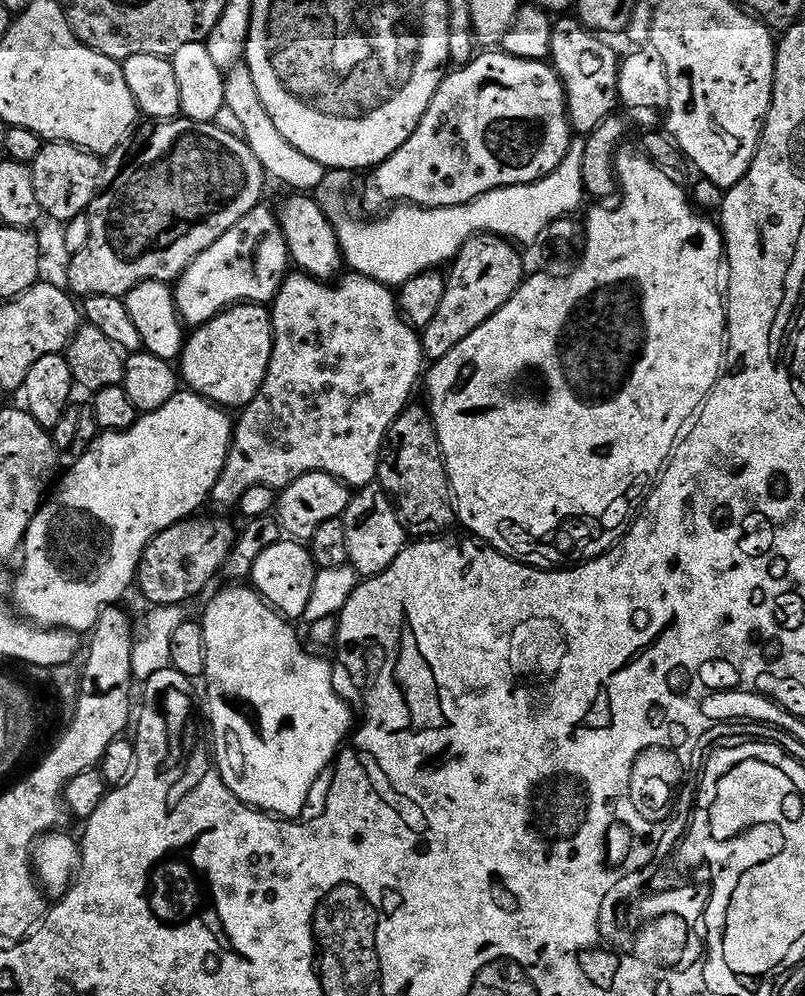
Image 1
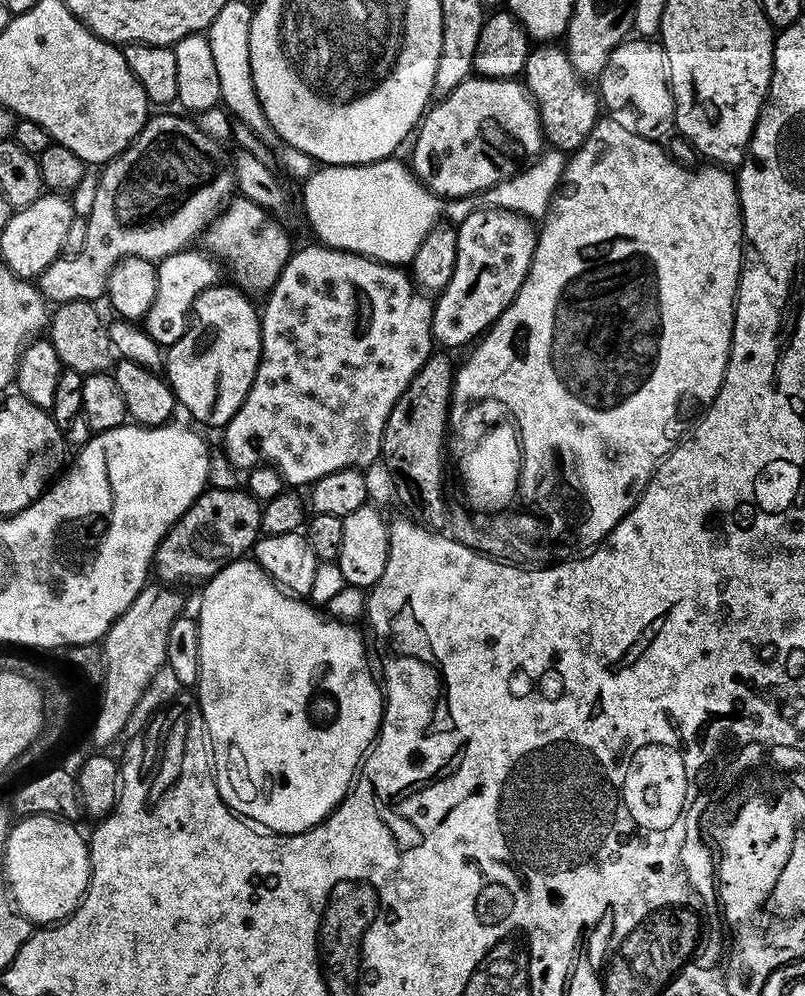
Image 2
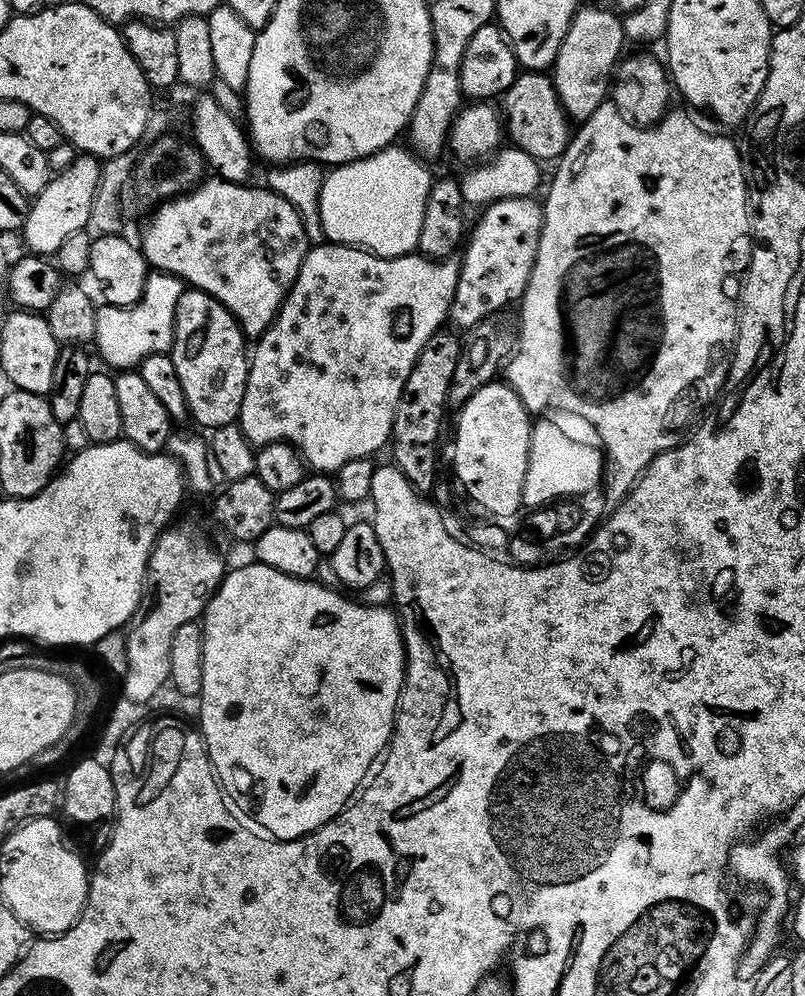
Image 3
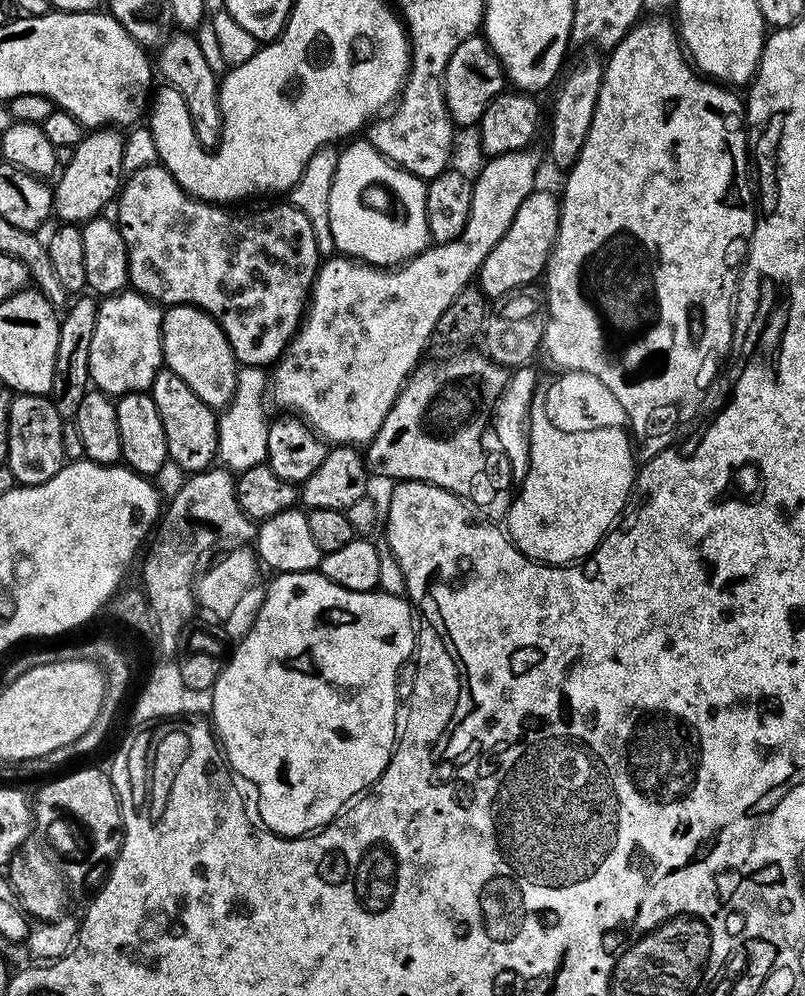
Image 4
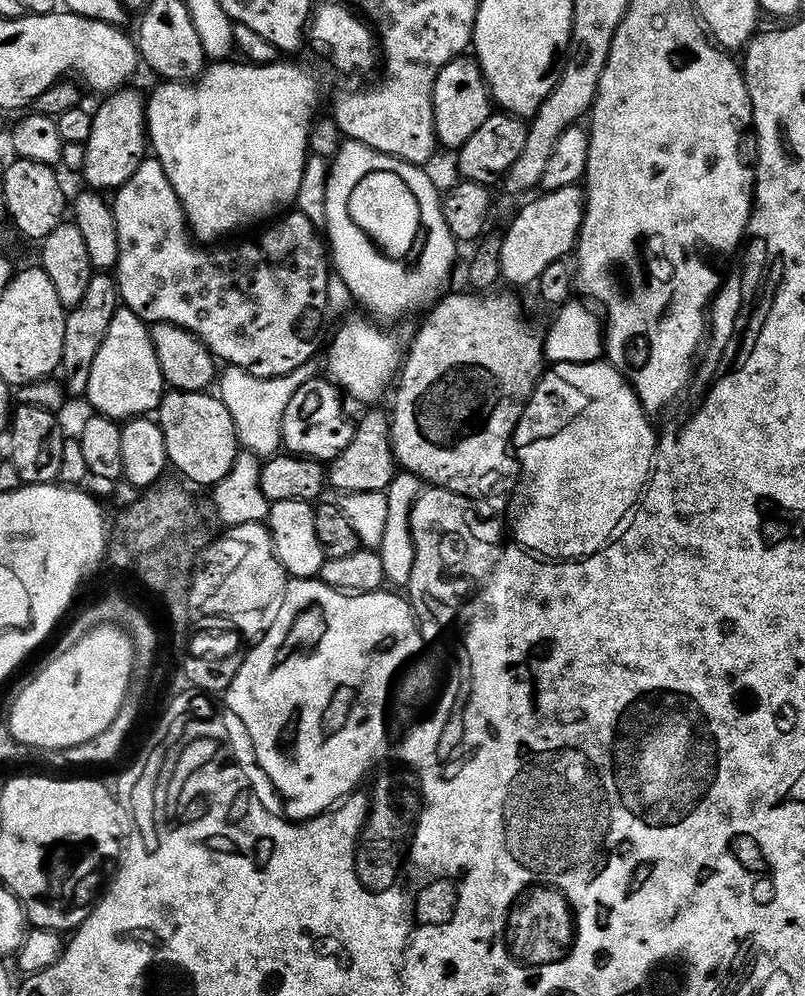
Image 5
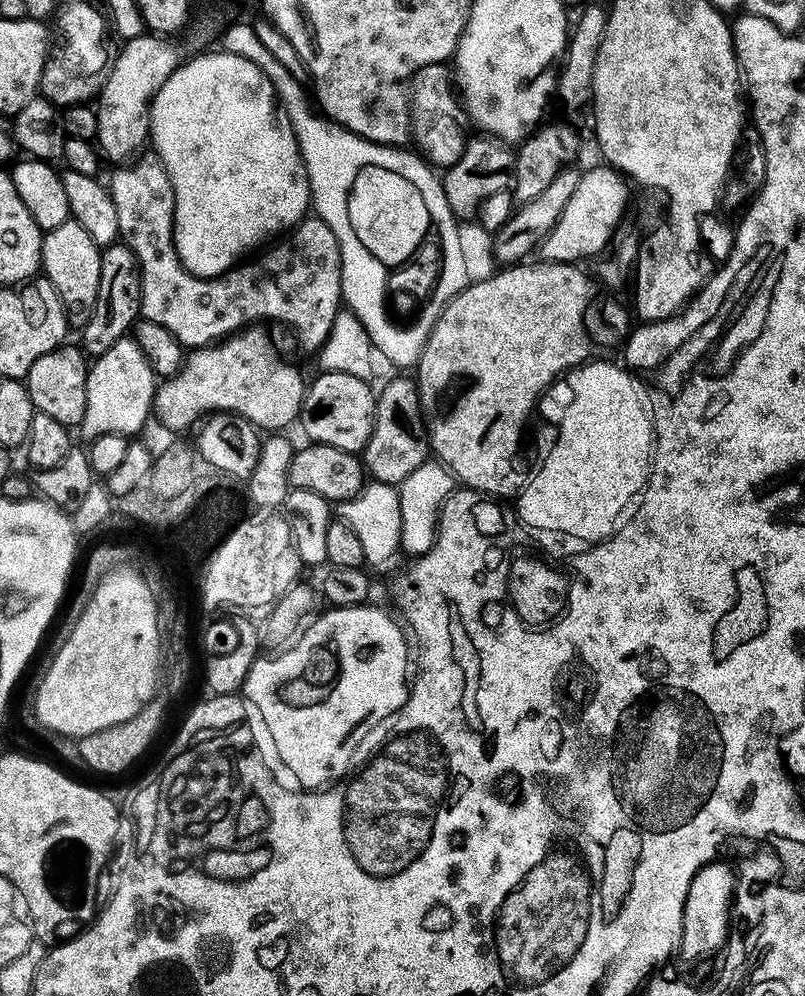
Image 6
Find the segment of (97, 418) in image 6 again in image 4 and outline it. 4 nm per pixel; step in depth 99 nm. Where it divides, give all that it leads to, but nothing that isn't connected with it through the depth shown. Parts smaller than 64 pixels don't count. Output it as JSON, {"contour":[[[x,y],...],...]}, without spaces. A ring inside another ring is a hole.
{"contour":[[[135,290],[115,292],[113,296],[105,296],[99,301],[97,320],[94,322],[94,334],[91,339],[89,354],[89,378],[99,391],[113,398],[119,398],[131,392],[148,392],[155,376],[164,364],[162,350],[162,318],[164,308],[151,300],[149,296]]]}

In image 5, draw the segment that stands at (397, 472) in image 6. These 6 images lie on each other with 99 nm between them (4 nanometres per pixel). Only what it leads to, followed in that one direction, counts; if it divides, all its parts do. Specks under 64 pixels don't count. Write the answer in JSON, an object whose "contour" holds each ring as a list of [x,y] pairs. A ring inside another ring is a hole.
{"contour":[[[372,406],[361,420],[355,421],[352,437],[346,446],[333,458],[326,468],[326,480],[337,489],[337,493],[376,491],[383,492],[398,471],[396,459],[392,456],[392,439],[388,437],[389,413]]]}

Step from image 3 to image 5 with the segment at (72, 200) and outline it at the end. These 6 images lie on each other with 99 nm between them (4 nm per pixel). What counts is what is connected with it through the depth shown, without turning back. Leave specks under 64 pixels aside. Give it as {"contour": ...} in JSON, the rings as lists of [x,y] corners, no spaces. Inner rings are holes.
{"contour":[[[125,86],[109,92],[92,112],[90,138],[84,143],[84,166],[82,176],[89,189],[115,190],[121,188],[138,170],[141,160],[146,156],[146,100],[142,95]]]}

